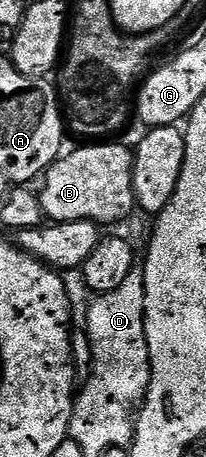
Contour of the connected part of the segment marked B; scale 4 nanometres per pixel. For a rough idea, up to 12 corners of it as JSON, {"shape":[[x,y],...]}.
{"shape":[[86,143],[41,178],[47,222],[135,212],[131,146]]}

